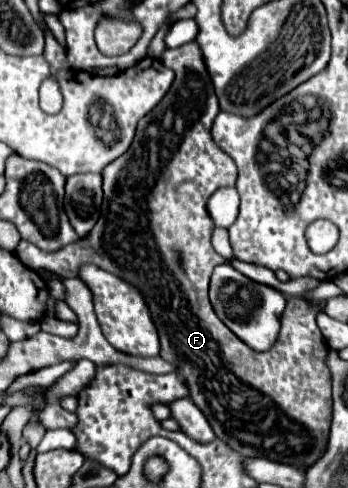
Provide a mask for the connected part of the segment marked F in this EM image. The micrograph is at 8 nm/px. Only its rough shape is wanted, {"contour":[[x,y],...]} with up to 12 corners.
{"contour":[[198,44],[104,168],[96,226],[24,266],[138,286],[214,434],[310,466],[332,416],[318,306],[266,352],[208,300],[236,164]]}

